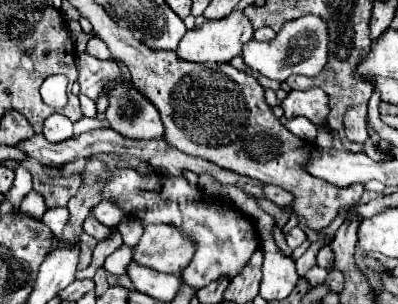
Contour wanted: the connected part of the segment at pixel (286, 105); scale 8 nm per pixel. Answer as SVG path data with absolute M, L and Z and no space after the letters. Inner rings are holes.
M320 88L290 90L280 106L282 106L286 118L306 116L316 126L320 126L320 122L326 122L328 112L330 112L328 110L328 98Z

